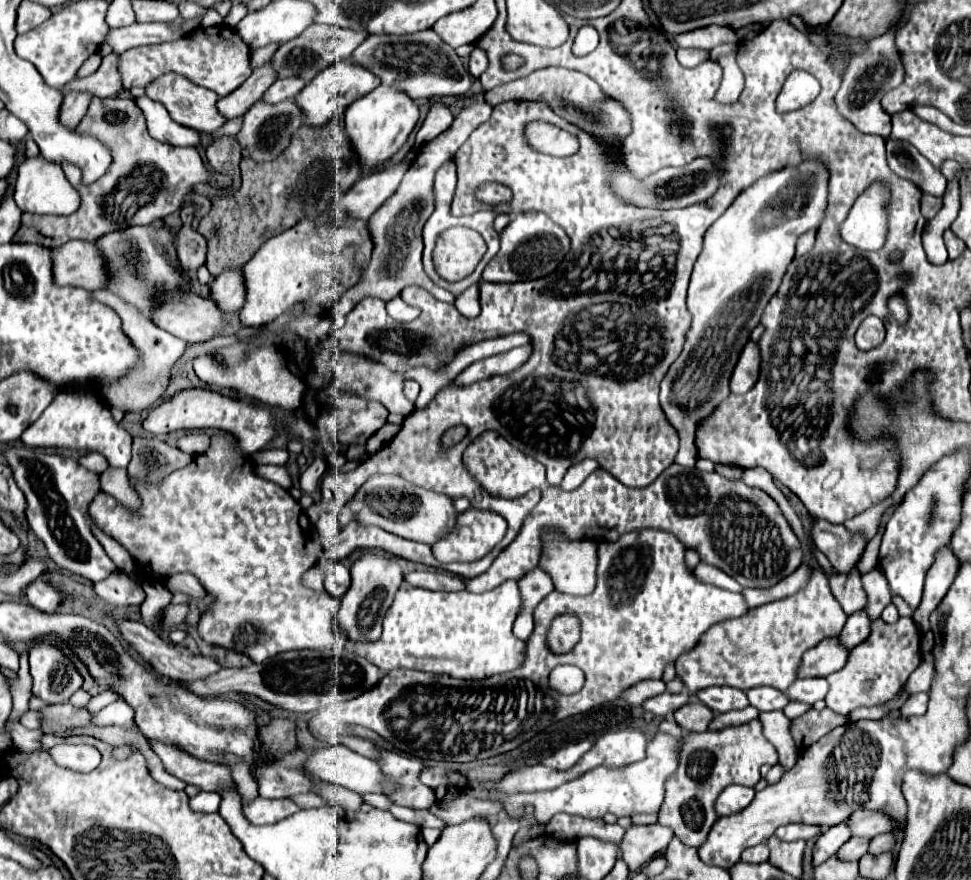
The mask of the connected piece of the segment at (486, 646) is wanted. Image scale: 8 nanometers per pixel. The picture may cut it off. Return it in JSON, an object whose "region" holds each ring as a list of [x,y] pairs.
{"region":[[[507,580],[499,588],[485,594],[471,594],[467,590],[461,592],[443,592],[443,590],[425,590],[409,584],[401,584],[395,600],[383,620],[383,634],[379,640],[355,642],[353,652],[375,664],[381,672],[389,672],[393,668],[411,668],[423,670],[429,674],[445,674],[459,680],[483,680],[495,674],[511,672],[523,666],[525,660],[525,642],[515,638],[511,628],[521,612],[523,598],[517,586],[517,580]]]}

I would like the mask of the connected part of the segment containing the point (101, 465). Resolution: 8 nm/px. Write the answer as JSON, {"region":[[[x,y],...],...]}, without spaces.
{"region":[[[85,454],[79,458],[79,464],[95,474],[101,474],[107,470],[107,460],[101,454]]]}

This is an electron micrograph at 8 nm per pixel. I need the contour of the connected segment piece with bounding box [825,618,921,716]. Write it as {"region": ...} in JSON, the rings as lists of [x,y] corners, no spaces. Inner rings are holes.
{"region":[[[881,618],[871,624],[871,634],[865,642],[857,644],[849,652],[847,664],[839,670],[827,676],[829,692],[825,696],[827,708],[831,708],[837,714],[849,714],[851,710],[859,706],[881,706],[889,700],[893,700],[905,686],[909,674],[919,666],[921,662],[921,648],[919,648],[921,632],[915,628],[911,620],[899,620],[895,624],[887,624]],[[865,680],[873,680],[873,690],[865,692],[863,684]]]}

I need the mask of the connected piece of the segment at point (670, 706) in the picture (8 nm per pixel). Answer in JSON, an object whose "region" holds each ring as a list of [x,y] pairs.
{"region":[[[663,692],[659,696],[653,696],[653,698],[647,698],[641,706],[655,714],[655,716],[665,716],[669,712],[675,712],[677,708],[681,708],[683,704],[689,702],[689,694],[687,692],[679,692],[679,694],[669,694],[669,692]]]}

